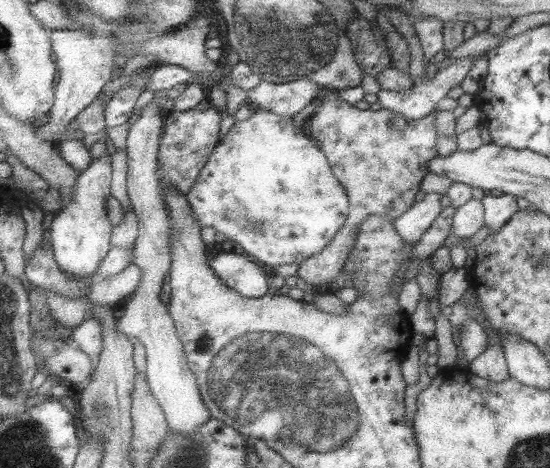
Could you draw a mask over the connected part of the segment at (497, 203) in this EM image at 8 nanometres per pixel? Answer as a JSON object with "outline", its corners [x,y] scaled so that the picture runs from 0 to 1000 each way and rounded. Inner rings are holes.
{"outline":[[[916,410],[884,417],[875,432],[882,447],[880,481],[891,496],[909,491],[944,451],[940,421]]]}

